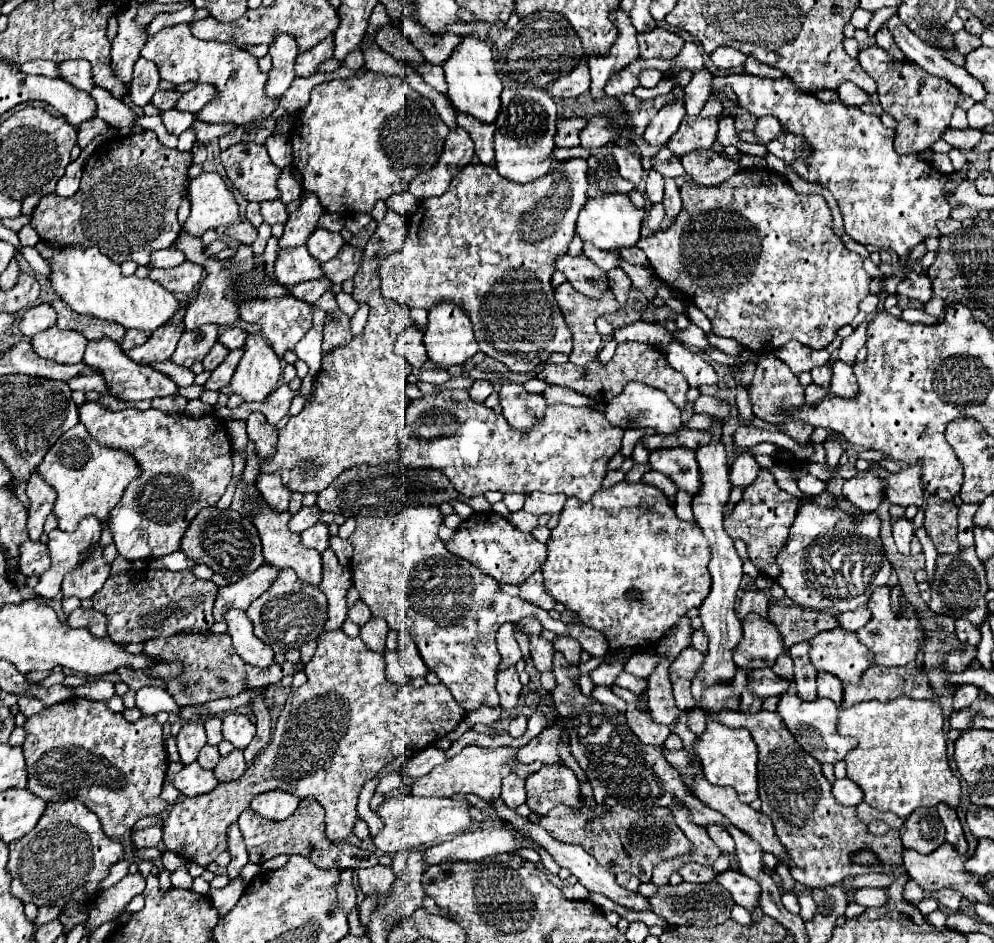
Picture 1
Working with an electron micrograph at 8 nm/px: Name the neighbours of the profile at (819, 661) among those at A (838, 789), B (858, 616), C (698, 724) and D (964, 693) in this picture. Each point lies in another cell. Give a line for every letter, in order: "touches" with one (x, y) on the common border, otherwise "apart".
A: apart
B: touches (847, 629)
C: apart
D: apart

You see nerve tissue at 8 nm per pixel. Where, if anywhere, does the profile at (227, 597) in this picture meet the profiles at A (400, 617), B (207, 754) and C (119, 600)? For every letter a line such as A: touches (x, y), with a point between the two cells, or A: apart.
A: apart
B: apart
C: touches (213, 606)

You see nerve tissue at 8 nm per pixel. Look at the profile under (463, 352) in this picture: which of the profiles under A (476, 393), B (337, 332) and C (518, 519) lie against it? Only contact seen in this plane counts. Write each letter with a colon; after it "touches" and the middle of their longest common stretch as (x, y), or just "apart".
A: apart
B: apart
C: apart

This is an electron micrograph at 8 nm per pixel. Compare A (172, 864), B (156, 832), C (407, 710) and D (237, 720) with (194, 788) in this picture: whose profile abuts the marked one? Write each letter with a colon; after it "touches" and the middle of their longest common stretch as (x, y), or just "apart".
A: apart
B: apart
C: touches (203, 793)
D: apart

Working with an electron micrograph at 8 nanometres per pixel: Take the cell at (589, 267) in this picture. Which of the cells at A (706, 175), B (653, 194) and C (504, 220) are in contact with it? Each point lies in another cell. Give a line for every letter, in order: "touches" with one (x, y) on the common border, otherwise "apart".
A: apart
B: apart
C: touches (557, 259)

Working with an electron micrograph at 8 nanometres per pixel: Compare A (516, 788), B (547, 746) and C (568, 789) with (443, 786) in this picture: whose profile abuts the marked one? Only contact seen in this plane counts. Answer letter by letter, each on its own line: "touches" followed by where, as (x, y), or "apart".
A: touches (507, 775)
B: touches (527, 762)
C: touches (534, 772)

